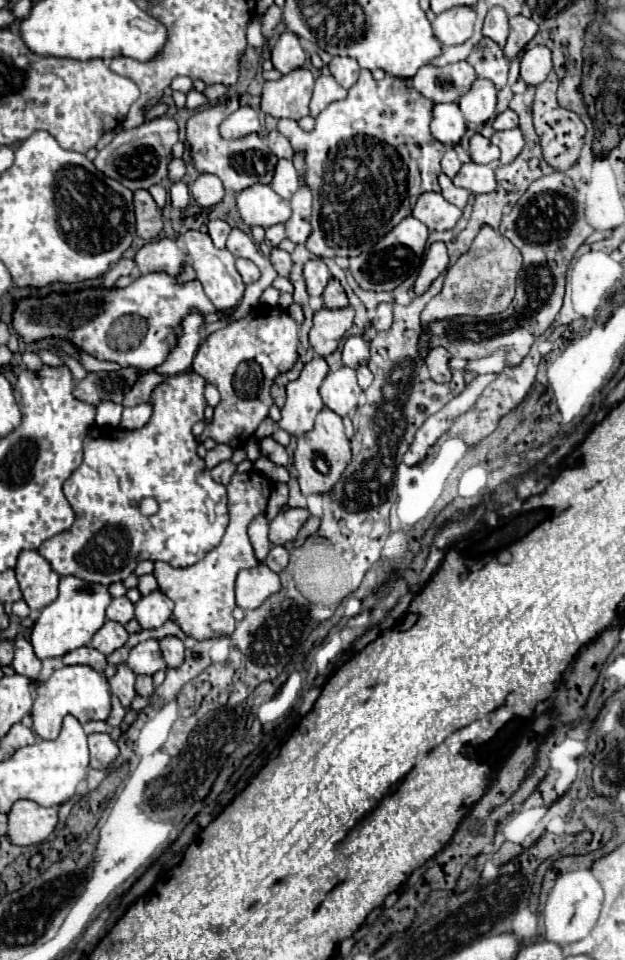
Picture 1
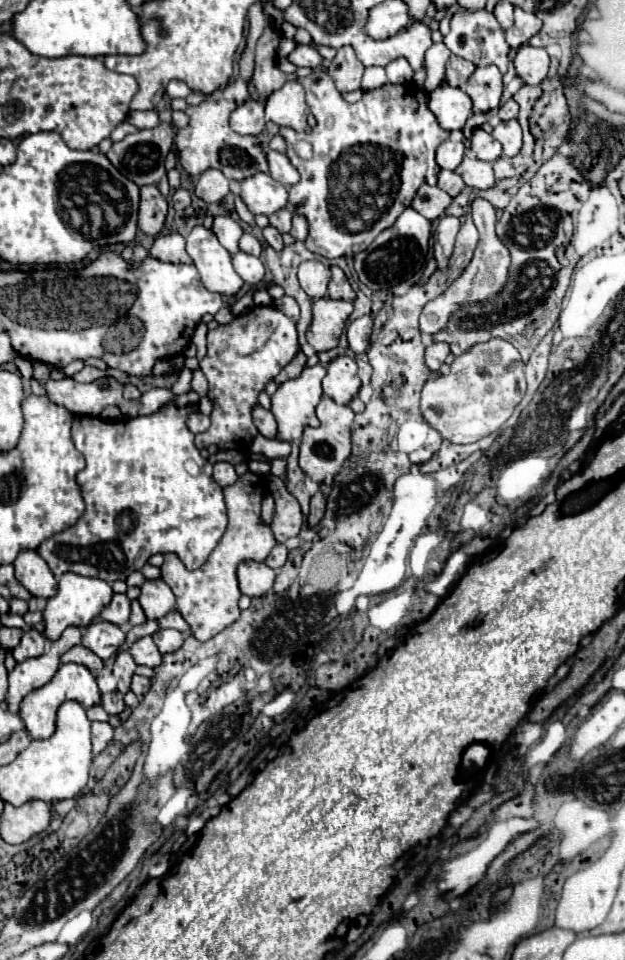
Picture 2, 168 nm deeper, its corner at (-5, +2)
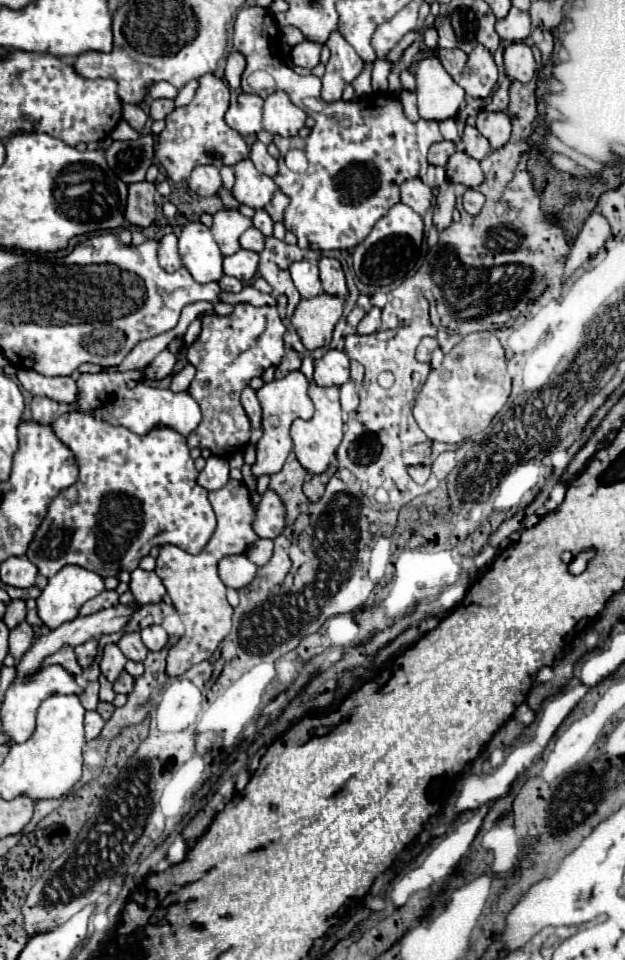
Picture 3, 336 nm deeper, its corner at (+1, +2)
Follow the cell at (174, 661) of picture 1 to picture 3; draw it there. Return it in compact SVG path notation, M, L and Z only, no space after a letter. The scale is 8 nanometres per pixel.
M151 625L141 631L141 639L149 651L161 651L167 645L167 631L161 625Z

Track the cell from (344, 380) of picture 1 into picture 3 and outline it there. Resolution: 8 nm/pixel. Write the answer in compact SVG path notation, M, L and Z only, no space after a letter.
M329 349L315 361L315 383L319 387L341 387L349 381L349 357L343 351Z

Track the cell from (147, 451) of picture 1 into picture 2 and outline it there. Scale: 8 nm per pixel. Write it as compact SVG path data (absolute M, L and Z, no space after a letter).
M167 403L151 415L127 421L105 421L99 417L75 419L71 427L73 443L87 459L87 467L77 473L77 483L81 485L87 509L75 525L45 539L37 549L55 577L73 571L85 577L101 577L107 583L117 579L125 581L129 573L139 569L139 559L141 565L145 565L155 553L177 553L187 569L197 569L207 561L227 529L227 509L223 489L211 477L213 465L199 455L199 449L193 443L193 433L185 425L193 407L197 405L177 409Z

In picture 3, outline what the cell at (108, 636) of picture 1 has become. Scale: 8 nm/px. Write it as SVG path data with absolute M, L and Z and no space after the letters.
M89 639L87 643L75 647L75 653L77 653L81 667L89 667L95 661L95 655L97 655L97 639Z

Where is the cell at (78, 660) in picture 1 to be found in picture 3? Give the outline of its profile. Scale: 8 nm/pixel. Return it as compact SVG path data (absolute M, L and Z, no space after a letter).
M63 645L57 653L49 655L49 657L43 661L43 665L63 665L71 675L81 675L81 671L83 671L83 667L79 665L79 661L77 661L77 657L75 657L73 647L69 647L69 645Z

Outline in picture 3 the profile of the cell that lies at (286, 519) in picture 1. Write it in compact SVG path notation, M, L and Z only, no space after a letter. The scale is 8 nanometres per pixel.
M267 489L263 493L263 499L257 505L255 513L257 513L257 517L255 517L253 527L259 537L275 539L283 533L283 529L285 529L285 503L281 501L281 497L273 489Z

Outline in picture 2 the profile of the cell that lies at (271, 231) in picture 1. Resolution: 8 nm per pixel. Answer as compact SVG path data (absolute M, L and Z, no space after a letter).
M279 209L275 213L269 215L269 223L273 227L277 227L279 233L289 233L291 231L291 217L293 217L293 211L291 209Z

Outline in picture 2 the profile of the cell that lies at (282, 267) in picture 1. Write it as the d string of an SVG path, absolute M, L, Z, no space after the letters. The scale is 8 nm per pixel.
M267 225L265 229L263 229L263 237L265 237L265 241L273 247L273 249L283 249L285 245L283 245L283 239L281 239L281 233L275 229L275 227L271 227L271 225Z

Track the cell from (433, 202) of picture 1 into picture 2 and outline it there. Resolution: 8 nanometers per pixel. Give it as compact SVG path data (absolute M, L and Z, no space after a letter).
M423 183L419 189L417 189L417 195L411 203L411 207L421 213L425 219L429 221L435 221L437 217L443 215L445 207L451 203L451 197L441 191L439 187L431 187L427 183Z

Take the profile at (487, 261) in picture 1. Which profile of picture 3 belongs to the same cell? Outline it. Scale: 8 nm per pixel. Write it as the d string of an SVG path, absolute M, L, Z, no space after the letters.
M467 189L467 191L465 191L465 195L463 195L463 209L465 209L469 215L473 215L473 217L479 215L483 203L485 203L485 197L483 197L479 191L475 191L475 189Z

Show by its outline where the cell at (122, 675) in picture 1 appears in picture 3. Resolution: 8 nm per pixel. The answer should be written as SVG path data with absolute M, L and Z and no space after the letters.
M113 643L105 645L103 649L103 657L101 657L101 673L111 681L115 683L119 673L125 669L125 663L127 663L127 657L121 653L121 649Z

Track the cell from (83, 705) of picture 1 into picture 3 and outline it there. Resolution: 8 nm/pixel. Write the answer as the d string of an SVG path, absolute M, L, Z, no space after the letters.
M49 665L43 667L39 673L31 675L31 677L19 677L15 679L9 689L5 691L5 701L1 707L1 721L3 721L3 733L13 741L13 743L23 743L31 737L31 733L35 731L35 713L41 705L43 699L47 699L49 695L81 695L83 689L75 683L75 677L71 673L67 673L61 665Z

